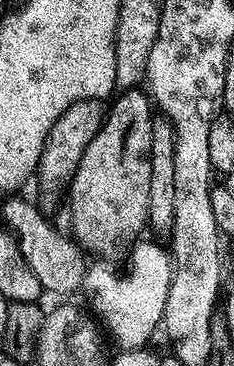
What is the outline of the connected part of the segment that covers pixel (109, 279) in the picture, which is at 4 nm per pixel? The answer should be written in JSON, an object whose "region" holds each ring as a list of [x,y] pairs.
{"region":[[[143,240],[137,241],[136,245],[130,252],[130,260],[124,270],[124,274],[119,275],[115,266],[108,263],[106,259],[102,258],[96,262],[90,262],[86,267],[86,272],[84,273],[84,283],[83,291],[90,292],[90,302],[92,304],[93,310],[96,312],[97,316],[102,320],[105,328],[110,332],[111,336],[120,344],[119,347],[125,350],[138,350],[147,347],[150,342],[150,338],[155,334],[156,330],[159,331],[161,324],[164,319],[164,312],[166,306],[166,300],[172,280],[173,272],[173,262],[170,260],[169,251],[162,245],[162,247],[154,242],[142,242]]]}

